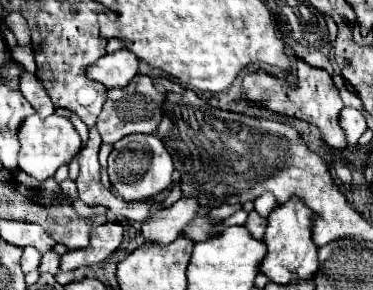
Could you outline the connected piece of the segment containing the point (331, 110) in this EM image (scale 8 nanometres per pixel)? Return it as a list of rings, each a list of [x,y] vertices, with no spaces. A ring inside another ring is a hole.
[[[296,59],[296,99],[288,99],[288,117],[296,117],[296,119],[304,119],[312,125],[316,125],[322,131],[324,141],[334,147],[334,149],[342,149],[346,147],[346,133],[344,129],[338,125],[338,113],[342,109],[342,97],[340,91],[334,87],[332,77],[322,71],[322,69],[314,69],[312,65],[306,65],[302,59]]]

